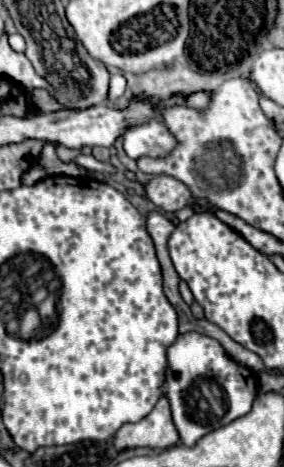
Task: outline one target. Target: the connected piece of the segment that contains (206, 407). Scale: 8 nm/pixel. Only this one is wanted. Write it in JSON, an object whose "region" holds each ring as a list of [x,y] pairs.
{"region":[[[197,331],[181,333],[175,343],[169,345],[167,361],[163,393],[169,399],[171,417],[183,445],[193,447],[203,435],[251,411],[253,399],[257,397],[257,375],[235,363],[219,341]]]}

